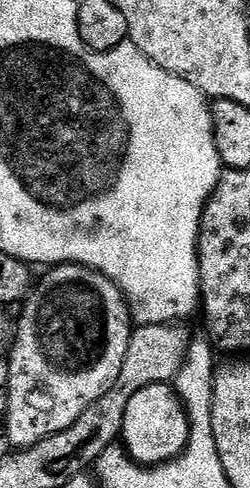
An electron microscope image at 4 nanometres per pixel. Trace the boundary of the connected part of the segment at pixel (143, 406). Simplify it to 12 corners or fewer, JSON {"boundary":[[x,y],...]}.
{"boundary":[[170,383],[125,408],[121,444],[139,465],[186,451],[191,418]]}

